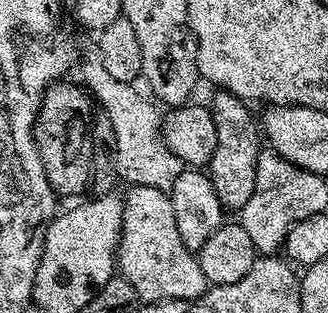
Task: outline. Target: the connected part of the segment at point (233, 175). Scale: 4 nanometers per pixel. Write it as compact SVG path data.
M219 90L217 92L218 96L214 100L208 103L210 112L212 113L212 122L216 125L216 153L212 153L212 161L208 164L208 174L210 180L212 181L212 189L216 189L216 197L220 197L220 205L227 212L234 211L234 213L241 212L244 205L248 205L248 197L252 197L252 189L256 189L256 161L258 160L258 152L260 150L260 144L258 144L258 139L260 143L260 123L256 118L256 115L253 115L249 111L247 100L238 99L235 95L230 94L229 91Z

